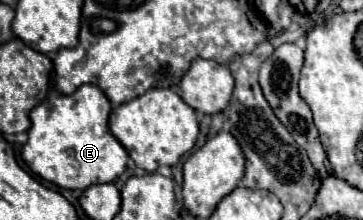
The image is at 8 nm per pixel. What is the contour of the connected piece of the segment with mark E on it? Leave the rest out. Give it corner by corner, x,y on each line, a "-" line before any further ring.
82,85
72,95
42,101
32,109
28,141
22,159
44,181
64,189
88,189
96,183
112,183
126,171
128,153
108,129
110,99
96,85

